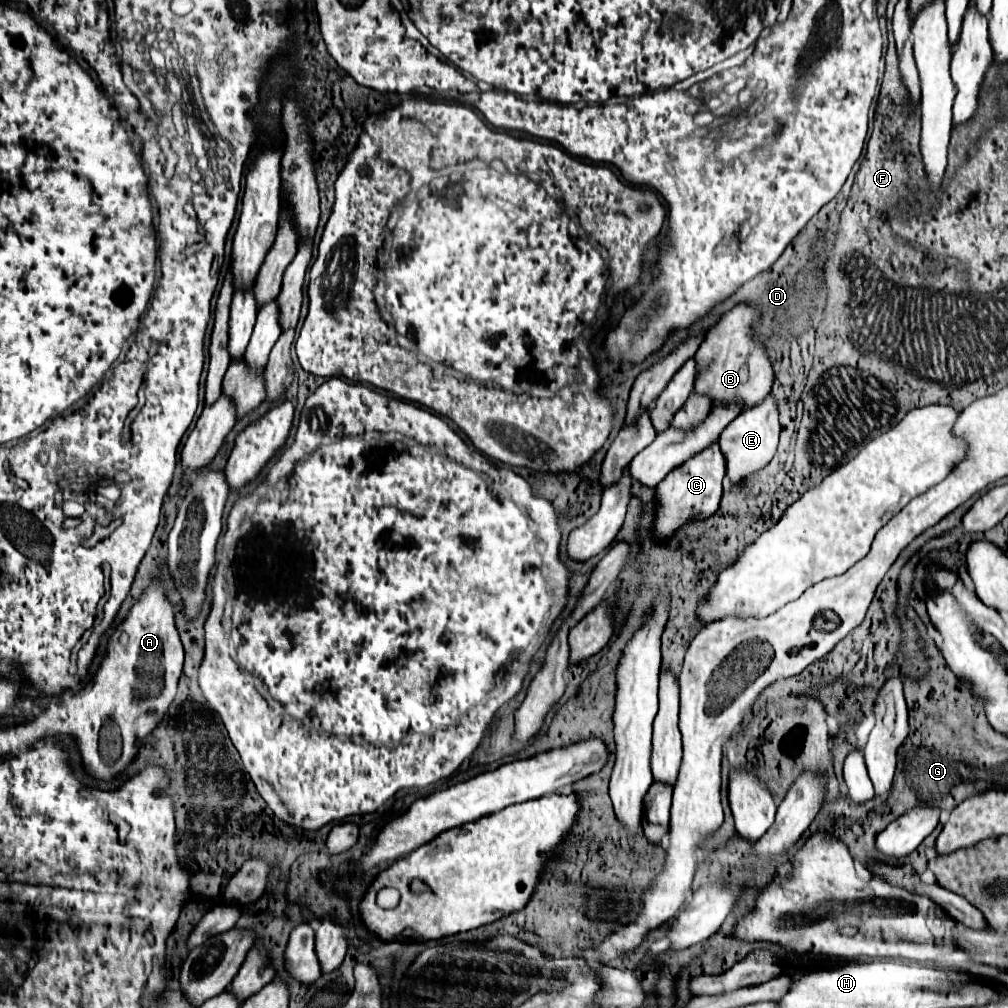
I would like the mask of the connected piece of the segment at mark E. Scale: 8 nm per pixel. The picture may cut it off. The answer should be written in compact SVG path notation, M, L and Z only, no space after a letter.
M771 395L763 399L753 411L745 411L745 415L737 415L729 427L719 437L719 447L721 453L725 455L725 471L731 481L731 485L747 485L749 477L761 471L769 461L775 457L777 451L777 441L779 441L779 419L777 419L777 405Z

